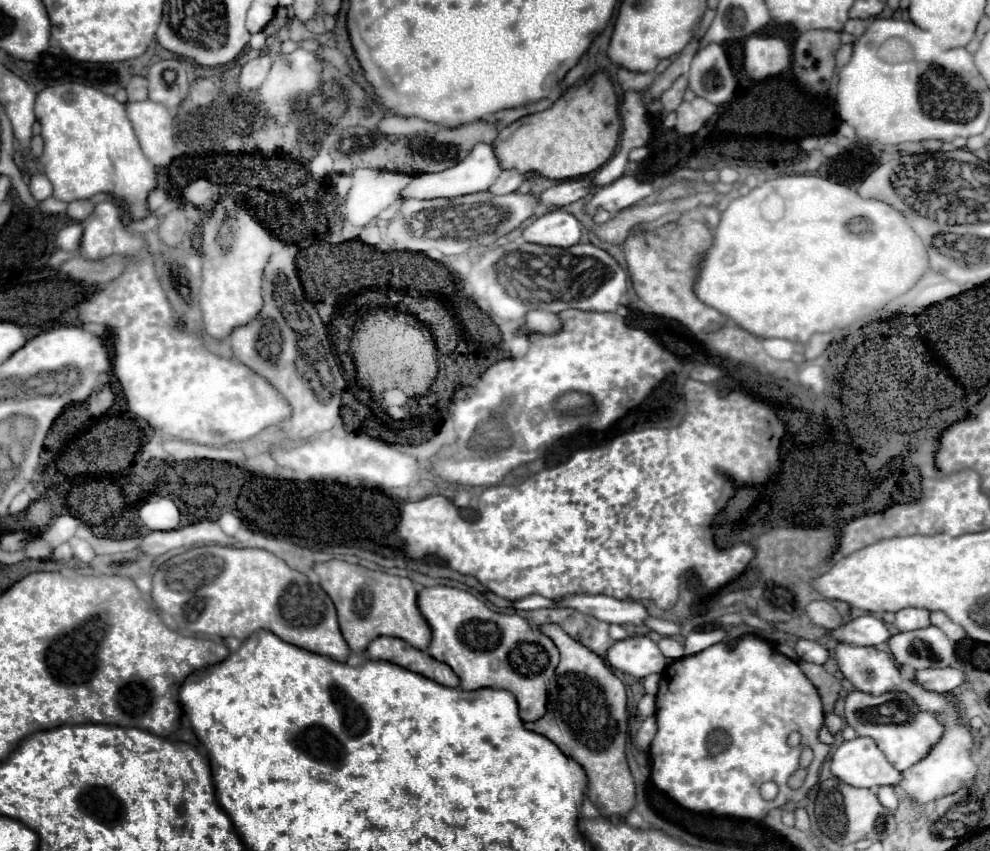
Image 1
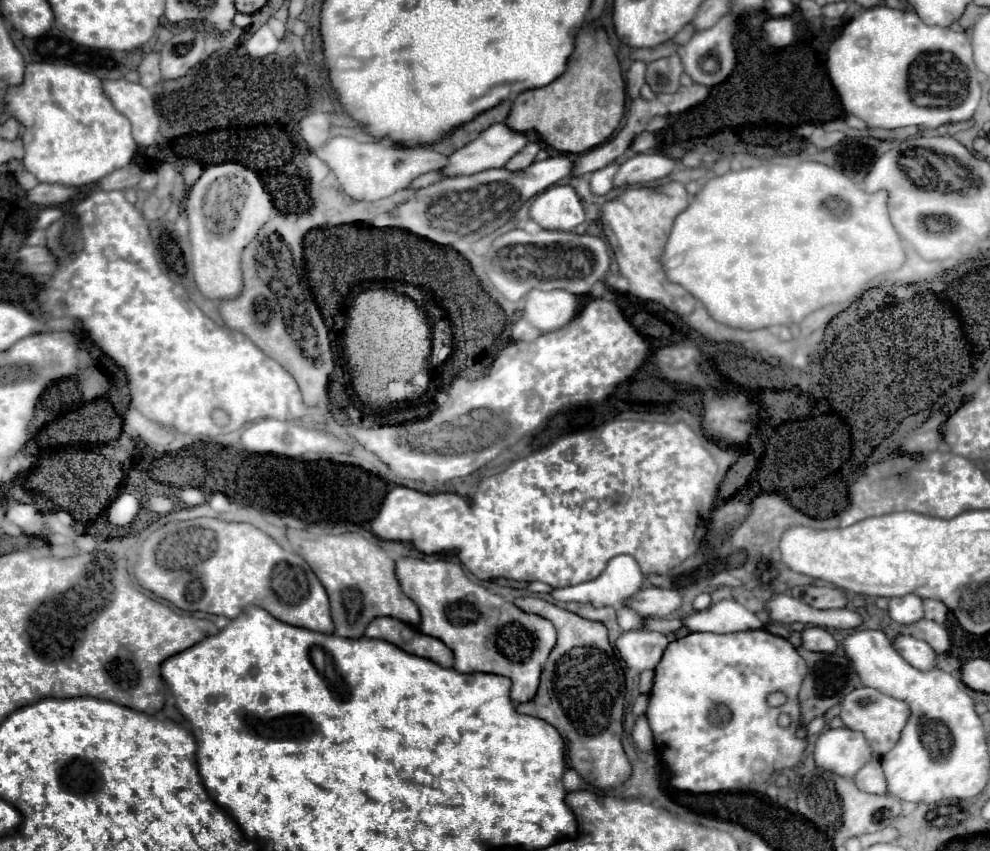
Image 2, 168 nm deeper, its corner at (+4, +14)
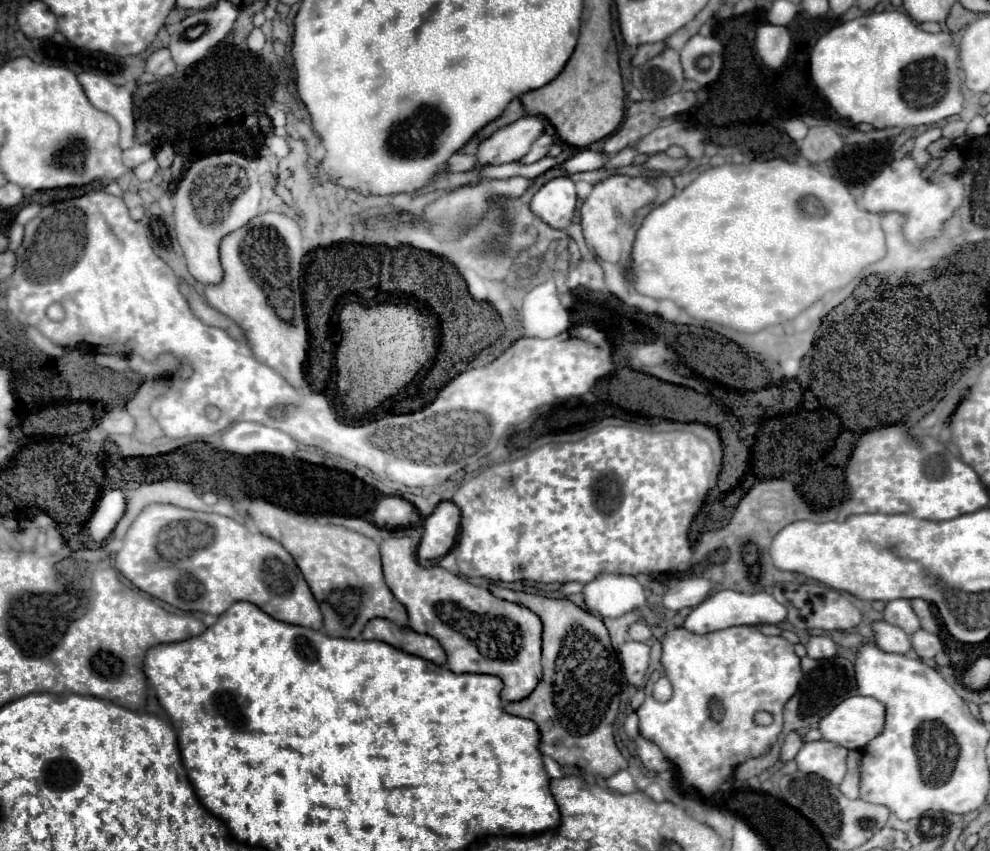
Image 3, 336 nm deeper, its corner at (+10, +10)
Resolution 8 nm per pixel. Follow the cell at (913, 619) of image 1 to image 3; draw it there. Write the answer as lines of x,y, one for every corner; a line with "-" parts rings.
892,600
886,604
884,608
884,620
900,626
906,634
914,634
916,630
920,630
920,620
916,618
910,600

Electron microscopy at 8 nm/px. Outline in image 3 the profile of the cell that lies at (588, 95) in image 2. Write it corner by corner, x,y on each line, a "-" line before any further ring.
584,10
578,46
564,70
546,86
526,92
522,96
522,104
526,114
540,114
548,118
558,136
574,148
586,148
610,136
624,116
624,88
612,34
612,14

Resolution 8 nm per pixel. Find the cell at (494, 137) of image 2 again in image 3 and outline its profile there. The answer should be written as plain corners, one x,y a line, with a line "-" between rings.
522,116
514,124
508,124
484,140
476,152
478,162
486,164
506,164
522,160
534,140
538,140
546,130
546,118
542,116

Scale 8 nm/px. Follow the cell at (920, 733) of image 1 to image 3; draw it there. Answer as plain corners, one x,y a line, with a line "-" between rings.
852,696
840,702
820,720
822,738
848,750
862,750
884,728
884,706
868,696

